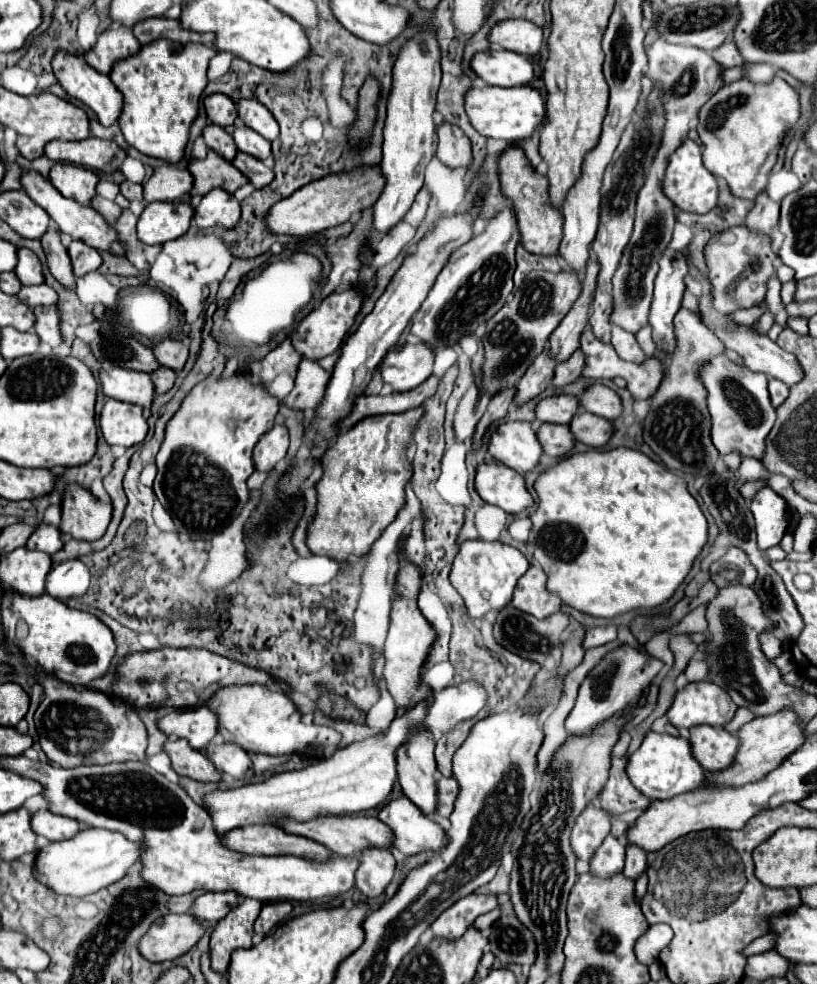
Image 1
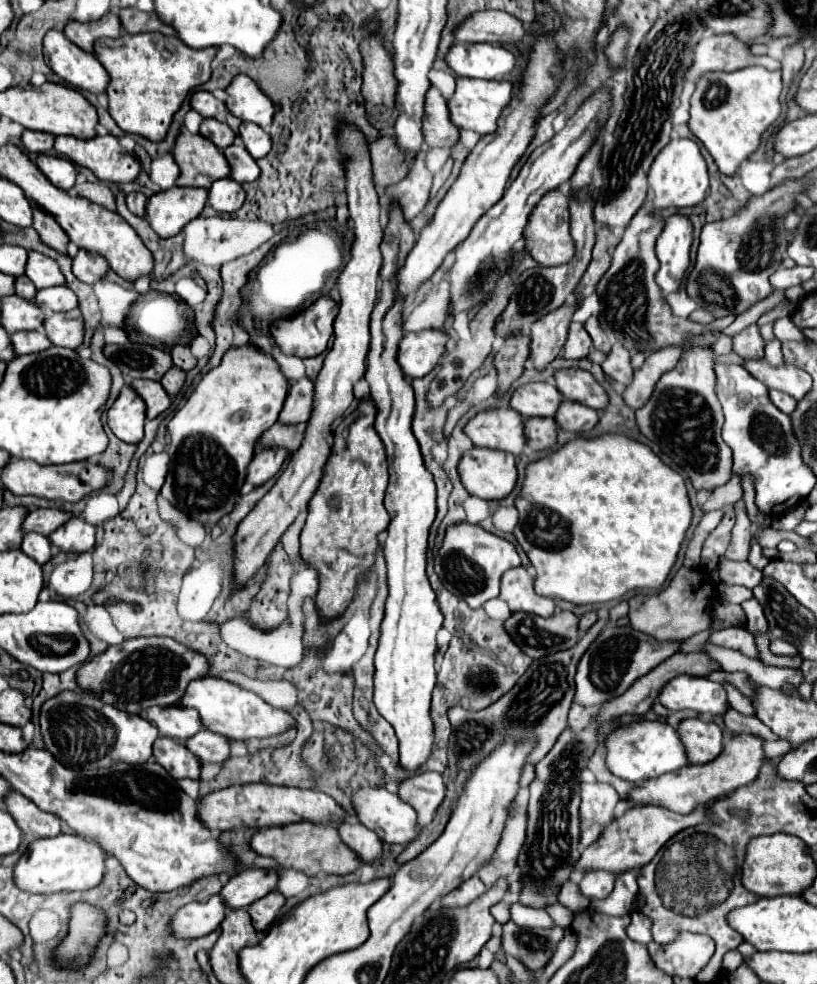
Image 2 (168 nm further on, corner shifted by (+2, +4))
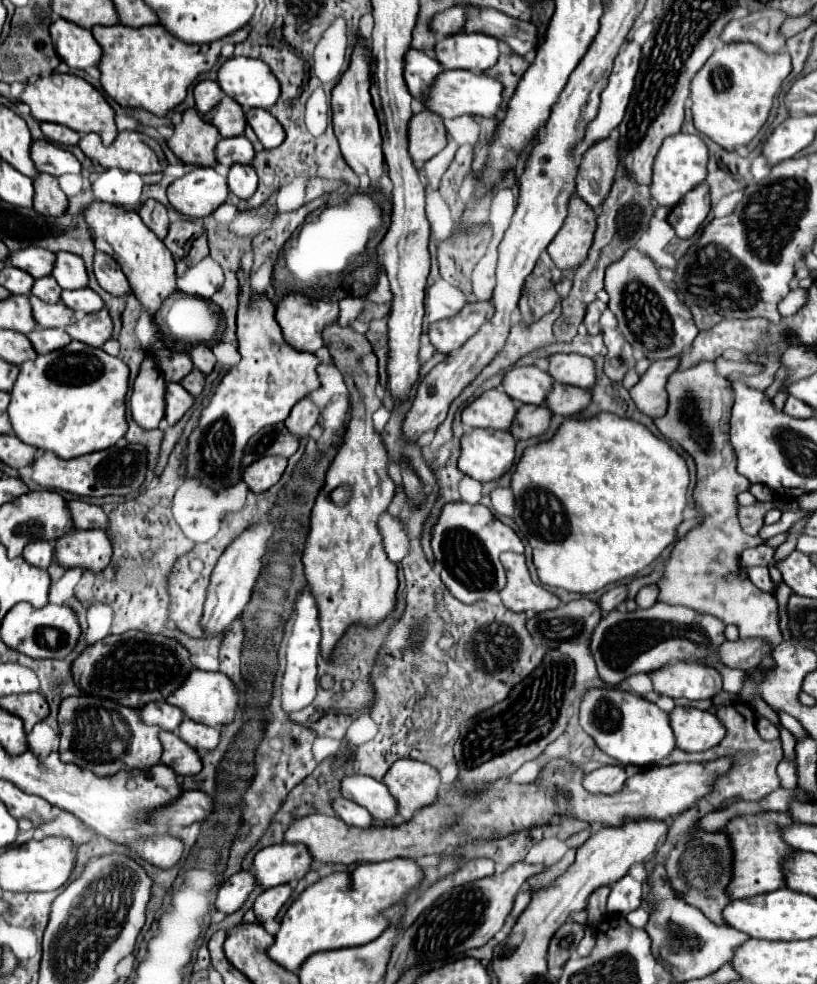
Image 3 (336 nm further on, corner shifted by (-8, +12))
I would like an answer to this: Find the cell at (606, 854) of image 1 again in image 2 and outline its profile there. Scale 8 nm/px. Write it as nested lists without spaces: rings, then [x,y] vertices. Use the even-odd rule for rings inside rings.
[[[593,869],[585,873],[583,881],[579,883],[579,889],[583,895],[589,895],[593,899],[605,899],[613,891],[613,883],[615,883],[615,873]]]

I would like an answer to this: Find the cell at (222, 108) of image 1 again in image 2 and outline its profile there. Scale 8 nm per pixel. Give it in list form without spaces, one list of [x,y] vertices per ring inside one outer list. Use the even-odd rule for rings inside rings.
[[[197,91],[191,97],[191,107],[201,113],[203,117],[219,117],[227,111],[225,103],[221,99],[217,99],[213,93],[209,91]]]

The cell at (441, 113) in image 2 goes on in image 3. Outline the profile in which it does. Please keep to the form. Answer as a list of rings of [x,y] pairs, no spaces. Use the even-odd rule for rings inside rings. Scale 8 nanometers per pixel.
[[[411,49],[411,51],[407,53],[403,75],[405,75],[405,83],[407,83],[407,87],[409,87],[409,93],[411,93],[415,99],[421,101],[421,99],[425,97],[425,91],[429,89],[431,81],[433,81],[439,73],[443,73],[443,67],[441,67],[435,59],[427,57],[423,51]]]

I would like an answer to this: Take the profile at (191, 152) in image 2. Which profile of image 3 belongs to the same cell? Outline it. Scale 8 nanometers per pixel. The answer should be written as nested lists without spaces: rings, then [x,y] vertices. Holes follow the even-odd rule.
[[[185,109],[181,123],[173,125],[173,135],[167,139],[169,149],[185,163],[215,167],[215,145],[219,131],[205,123],[195,109]]]

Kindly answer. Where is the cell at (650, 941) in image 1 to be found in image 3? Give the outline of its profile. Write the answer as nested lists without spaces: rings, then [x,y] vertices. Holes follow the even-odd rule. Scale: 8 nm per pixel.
[[[639,907],[635,913],[629,913],[627,915],[627,921],[631,923],[632,927],[645,927],[645,923],[647,923],[647,909],[645,907]]]

